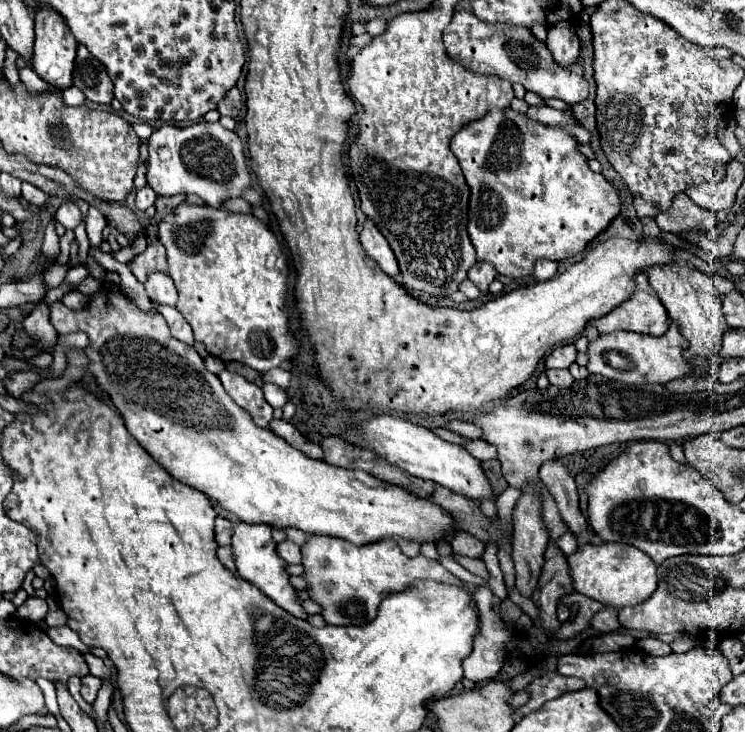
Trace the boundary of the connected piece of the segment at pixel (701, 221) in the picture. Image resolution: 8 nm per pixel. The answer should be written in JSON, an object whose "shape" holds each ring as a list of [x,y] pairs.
{"shape":[[[679,193],[673,199],[671,209],[657,217],[657,225],[661,227],[661,231],[673,233],[673,235],[699,231],[699,229],[713,231],[717,227],[717,217],[711,211],[695,205],[685,193]]]}

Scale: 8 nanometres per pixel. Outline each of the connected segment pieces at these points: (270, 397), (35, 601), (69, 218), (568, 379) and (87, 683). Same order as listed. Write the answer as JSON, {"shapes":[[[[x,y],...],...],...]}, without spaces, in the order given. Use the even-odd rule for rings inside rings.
{"shapes":[[[[271,383],[263,385],[263,393],[265,393],[267,403],[269,403],[269,405],[273,405],[273,407],[283,407],[283,405],[285,405],[285,401],[287,401],[285,391],[283,391],[283,389],[279,389],[277,385],[271,385]]],[[[29,597],[19,609],[17,609],[17,617],[23,621],[41,621],[47,615],[47,601],[39,599],[39,597]]],[[[63,201],[61,207],[59,207],[57,213],[55,213],[55,219],[57,219],[65,229],[75,229],[75,227],[83,221],[83,215],[81,215],[81,209],[79,209],[73,201]]],[[[547,369],[547,377],[549,377],[549,383],[555,385],[555,387],[569,387],[573,383],[573,377],[567,369]]],[[[87,675],[81,679],[81,697],[87,701],[87,703],[93,703],[95,697],[97,697],[97,691],[101,687],[101,679],[99,677],[93,677],[93,675]]]]}

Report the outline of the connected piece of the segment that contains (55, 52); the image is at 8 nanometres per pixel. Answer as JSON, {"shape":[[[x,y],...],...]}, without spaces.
{"shape":[[[39,9],[35,17],[35,47],[33,47],[33,69],[35,73],[57,89],[71,87],[73,61],[77,51],[77,41],[71,29],[65,25],[65,19],[55,9]]]}

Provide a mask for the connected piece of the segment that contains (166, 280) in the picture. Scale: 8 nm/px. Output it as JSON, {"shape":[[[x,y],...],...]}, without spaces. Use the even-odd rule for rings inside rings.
{"shape":[[[151,273],[149,281],[145,283],[147,295],[153,303],[157,305],[171,305],[175,307],[177,303],[177,289],[173,285],[173,279],[163,273]]]}

